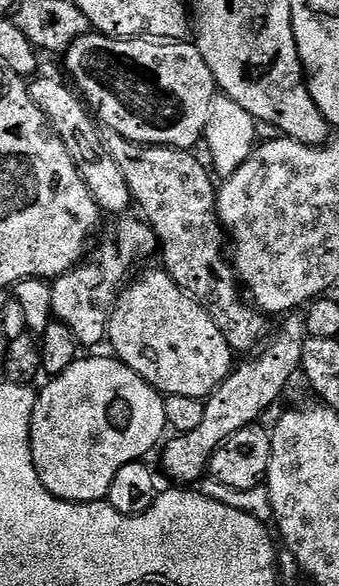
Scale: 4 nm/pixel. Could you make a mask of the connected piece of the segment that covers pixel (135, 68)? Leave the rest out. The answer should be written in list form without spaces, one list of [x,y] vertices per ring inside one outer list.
[[[92,33],[78,39],[77,42],[65,52],[65,60],[67,59],[67,71],[72,75],[74,86],[78,92],[86,99],[90,110],[101,120],[102,126],[108,127],[111,131],[116,131],[123,139],[128,139],[129,142],[135,143],[131,145],[142,145],[145,147],[176,147],[182,151],[198,148],[201,140],[207,134],[207,122],[211,116],[211,106],[217,94],[215,86],[215,78],[209,69],[209,65],[205,65],[205,57],[201,57],[198,46],[191,41],[156,41],[153,39],[114,39],[108,35]]]

